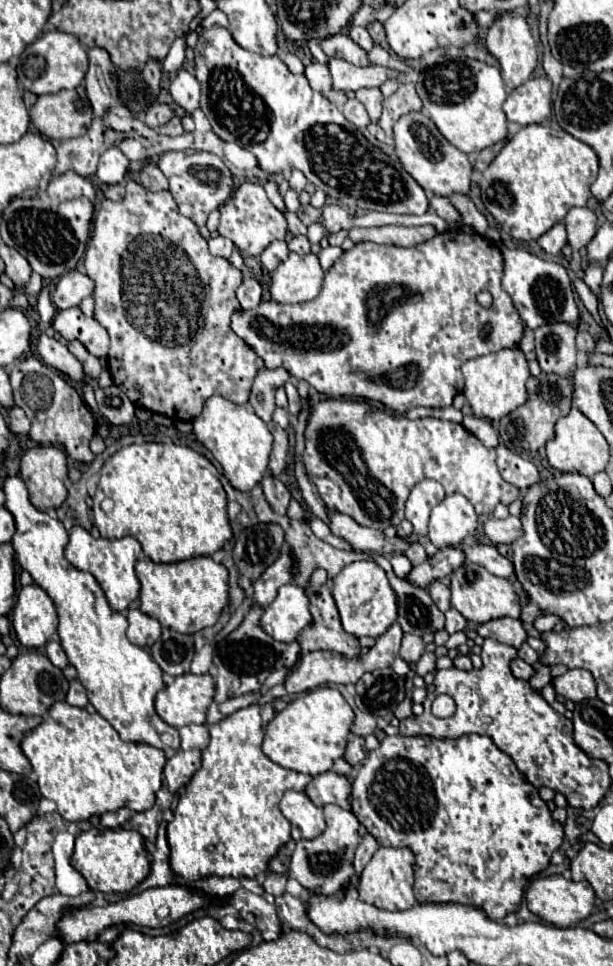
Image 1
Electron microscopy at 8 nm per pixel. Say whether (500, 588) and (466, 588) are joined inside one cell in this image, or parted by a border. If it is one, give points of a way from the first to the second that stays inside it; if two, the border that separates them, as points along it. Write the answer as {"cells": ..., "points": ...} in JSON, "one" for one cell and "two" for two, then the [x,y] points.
{"cells":"one","points":[[482,586]]}

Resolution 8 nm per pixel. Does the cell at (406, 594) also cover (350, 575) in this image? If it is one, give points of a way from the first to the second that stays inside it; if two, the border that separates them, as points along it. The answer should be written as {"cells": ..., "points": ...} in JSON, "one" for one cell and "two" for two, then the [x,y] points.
{"cells":"two","points":[[370,559],[373,559],[385,570],[389,584],[395,593],[398,608],[396,621]]}

